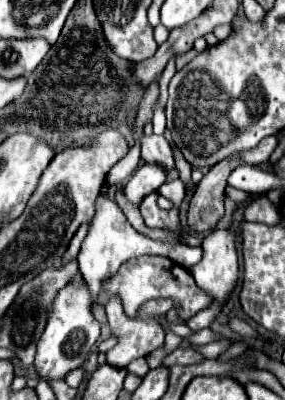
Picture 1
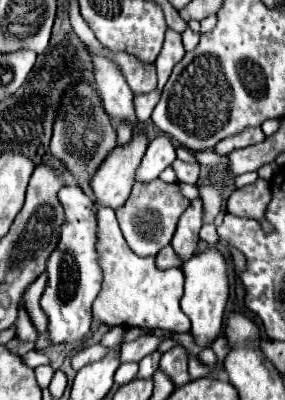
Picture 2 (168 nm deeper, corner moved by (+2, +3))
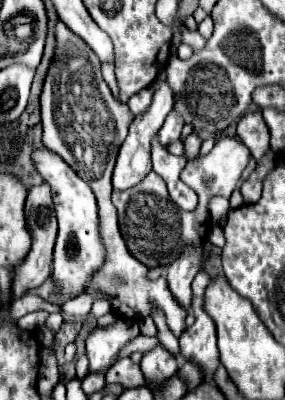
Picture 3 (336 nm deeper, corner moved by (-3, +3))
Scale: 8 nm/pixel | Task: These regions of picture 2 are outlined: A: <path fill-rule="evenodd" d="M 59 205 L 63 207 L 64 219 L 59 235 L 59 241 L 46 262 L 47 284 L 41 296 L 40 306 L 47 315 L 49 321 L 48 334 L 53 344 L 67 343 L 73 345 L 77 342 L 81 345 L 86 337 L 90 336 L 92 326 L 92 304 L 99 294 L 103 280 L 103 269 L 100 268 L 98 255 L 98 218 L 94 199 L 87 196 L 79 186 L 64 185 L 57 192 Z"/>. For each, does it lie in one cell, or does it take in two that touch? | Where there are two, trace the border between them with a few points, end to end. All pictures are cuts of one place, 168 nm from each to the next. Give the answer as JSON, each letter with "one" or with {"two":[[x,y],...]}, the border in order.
{"A":"one"}

